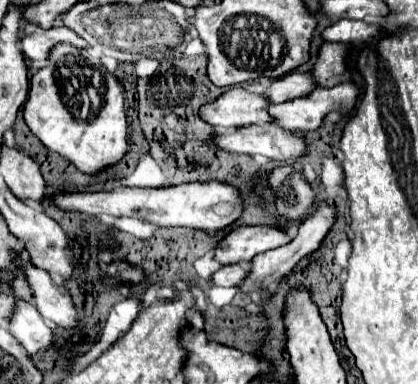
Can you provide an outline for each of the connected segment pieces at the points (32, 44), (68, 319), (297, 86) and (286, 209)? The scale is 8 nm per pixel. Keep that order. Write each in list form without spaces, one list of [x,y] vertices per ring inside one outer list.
[[[57,25],[57,27],[43,31],[43,33],[25,35],[21,39],[21,51],[31,61],[45,61],[47,55],[51,53],[51,47],[55,47],[55,43],[71,43],[77,49],[87,47],[87,41],[83,37],[79,37],[75,31]]]
[[[17,259],[19,269],[27,275],[27,281],[33,291],[33,305],[39,309],[43,319],[55,323],[63,329],[77,329],[79,327],[79,315],[71,301],[71,295],[59,287],[51,275],[35,265],[31,265],[25,259]]]
[[[289,73],[281,79],[275,79],[269,85],[265,95],[273,103],[283,103],[283,101],[291,101],[291,99],[309,95],[315,87],[317,87],[317,83],[315,83],[315,79],[311,79],[311,73]]]
[[[293,165],[277,167],[269,177],[271,189],[277,195],[277,211],[285,219],[301,219],[315,203],[315,193],[303,173],[297,173]]]

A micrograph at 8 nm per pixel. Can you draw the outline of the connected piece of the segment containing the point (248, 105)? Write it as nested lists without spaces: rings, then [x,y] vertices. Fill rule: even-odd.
[[[231,87],[217,101],[201,107],[201,119],[221,129],[239,129],[247,125],[269,123],[271,101],[259,93],[249,93],[243,87]]]

